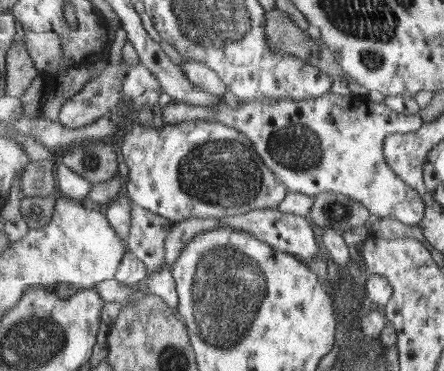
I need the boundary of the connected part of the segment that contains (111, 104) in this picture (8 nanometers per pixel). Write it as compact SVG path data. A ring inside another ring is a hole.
M119 27L114 31L116 36L111 43L108 52L108 64L102 70L102 75L92 79L86 86L79 91L78 94L69 98L60 107L61 113L59 114L59 122L64 127L82 128L95 124L100 118L112 115L116 109L119 101L121 100L121 84L122 78L118 78L118 69L122 66L122 46L127 39L127 33L124 28Z

